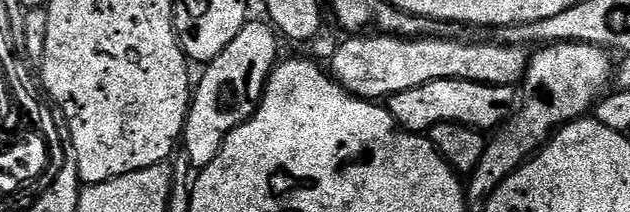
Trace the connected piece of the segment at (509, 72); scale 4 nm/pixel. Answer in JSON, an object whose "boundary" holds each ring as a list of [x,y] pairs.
{"boundary":[[[390,34],[351,36],[335,50],[330,73],[336,82],[356,98],[386,100],[392,94],[429,84],[433,80],[456,78],[484,82],[490,86],[522,83],[529,54],[522,46],[504,46],[494,40],[463,42],[453,38],[396,38]]]}

